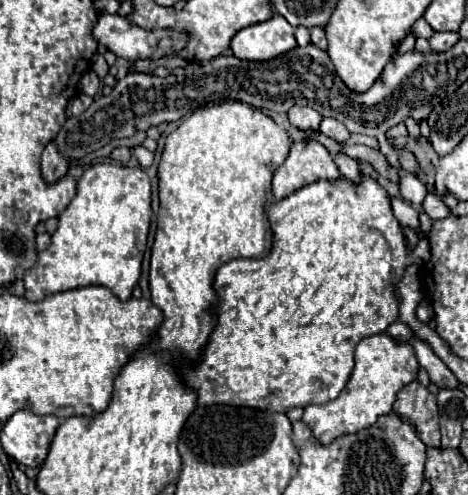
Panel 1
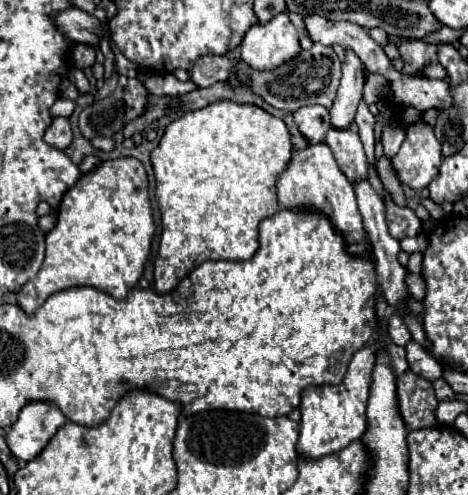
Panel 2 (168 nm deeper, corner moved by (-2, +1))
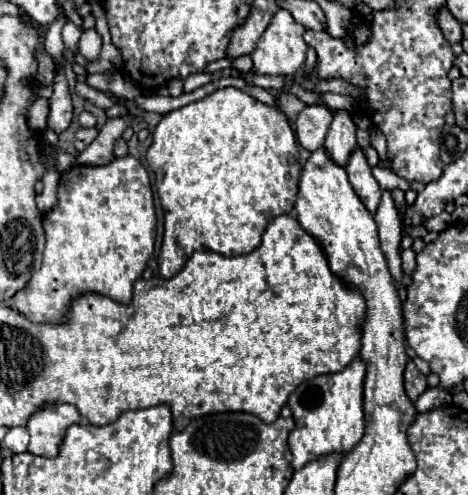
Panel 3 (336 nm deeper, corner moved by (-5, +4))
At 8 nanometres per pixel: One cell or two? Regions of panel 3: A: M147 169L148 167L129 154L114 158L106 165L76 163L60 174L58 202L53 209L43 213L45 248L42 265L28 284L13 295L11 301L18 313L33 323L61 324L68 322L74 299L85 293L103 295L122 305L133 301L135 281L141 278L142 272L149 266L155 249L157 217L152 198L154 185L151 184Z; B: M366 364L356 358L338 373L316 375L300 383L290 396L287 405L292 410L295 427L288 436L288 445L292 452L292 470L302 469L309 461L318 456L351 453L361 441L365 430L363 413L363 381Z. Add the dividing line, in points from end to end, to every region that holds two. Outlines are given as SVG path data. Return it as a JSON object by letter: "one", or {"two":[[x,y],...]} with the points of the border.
{"A":"one","B":"one"}

